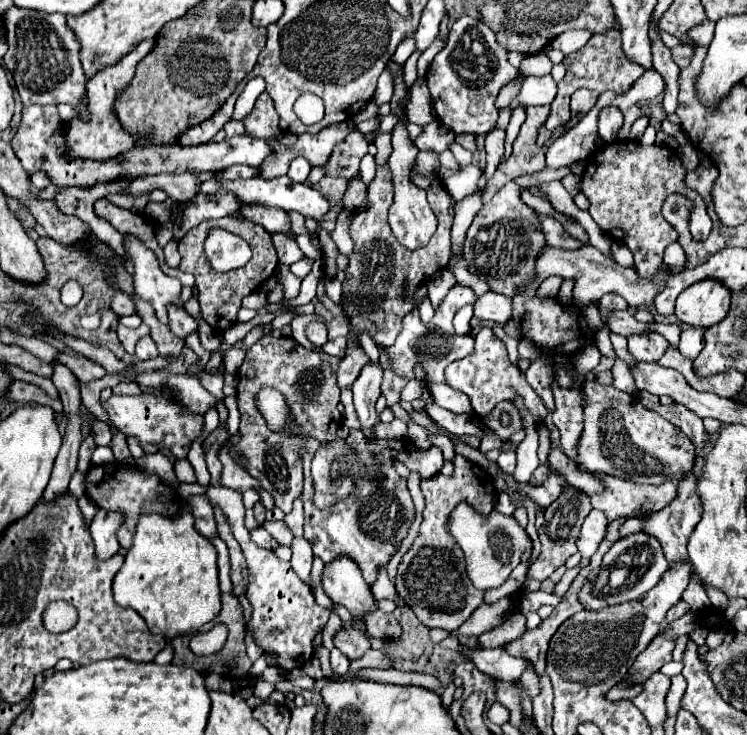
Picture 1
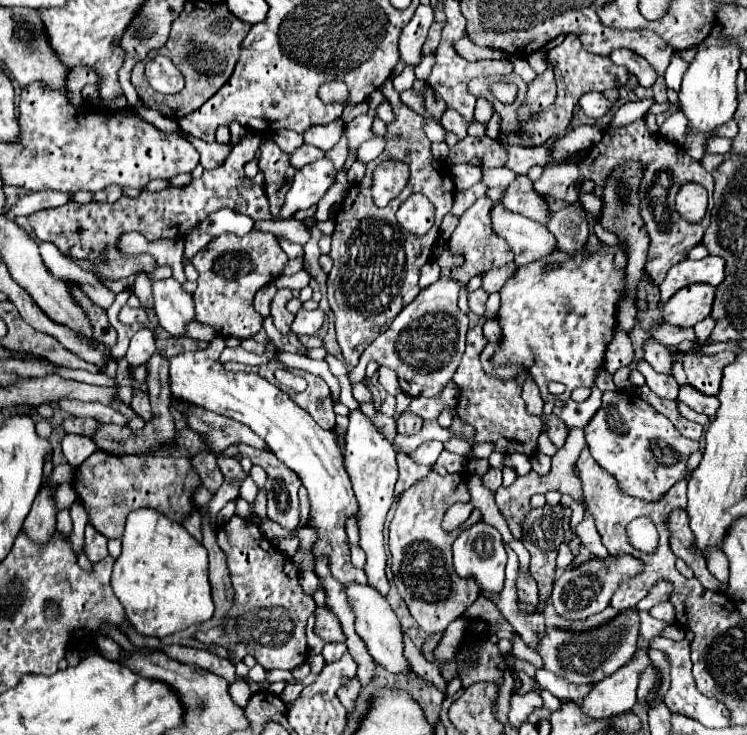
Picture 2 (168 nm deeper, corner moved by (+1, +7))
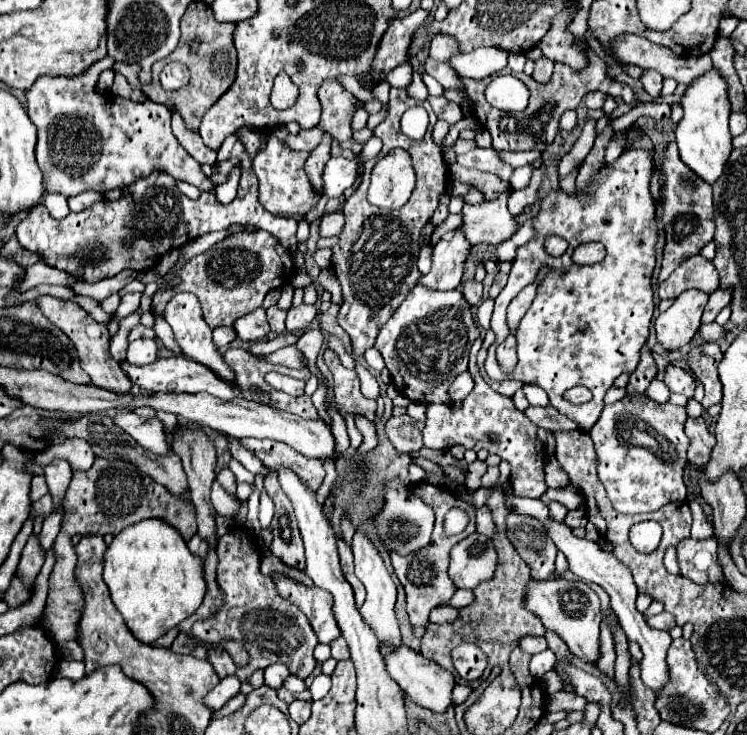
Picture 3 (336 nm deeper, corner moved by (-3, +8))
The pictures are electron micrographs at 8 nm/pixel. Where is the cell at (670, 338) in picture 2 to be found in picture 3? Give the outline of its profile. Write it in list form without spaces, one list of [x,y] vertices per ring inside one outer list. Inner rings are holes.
[[[717,322],[701,324],[699,334],[701,334],[701,342],[717,342],[717,340],[721,340],[725,336],[725,328],[719,326]]]

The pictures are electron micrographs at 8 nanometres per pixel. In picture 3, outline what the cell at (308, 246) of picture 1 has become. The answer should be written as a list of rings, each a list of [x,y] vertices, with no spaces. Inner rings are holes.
[[[331,158],[321,174],[323,180],[323,196],[337,198],[345,192],[345,188],[349,188],[355,180],[355,172],[357,172],[357,160],[355,158]]]

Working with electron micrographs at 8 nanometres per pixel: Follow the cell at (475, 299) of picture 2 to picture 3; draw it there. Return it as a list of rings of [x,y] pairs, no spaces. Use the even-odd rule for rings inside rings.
[[[467,282],[467,284],[465,284],[465,290],[463,290],[463,294],[465,294],[467,302],[469,302],[471,306],[475,306],[475,304],[479,304],[479,302],[481,302],[483,284],[479,284],[479,282]]]

